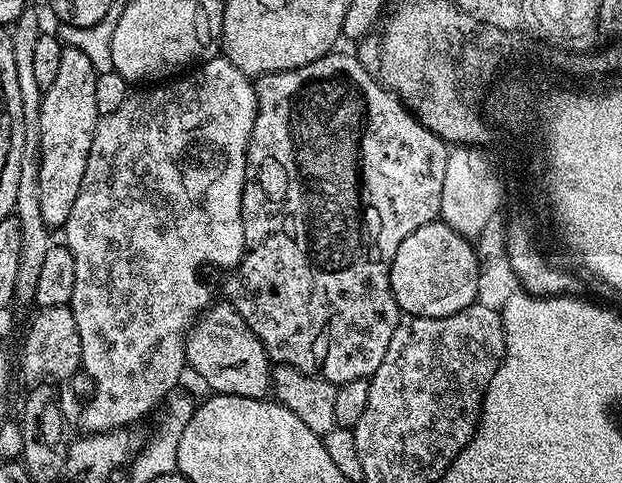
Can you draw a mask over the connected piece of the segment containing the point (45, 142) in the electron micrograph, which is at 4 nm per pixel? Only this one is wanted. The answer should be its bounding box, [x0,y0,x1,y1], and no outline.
[37,46,99,229]

